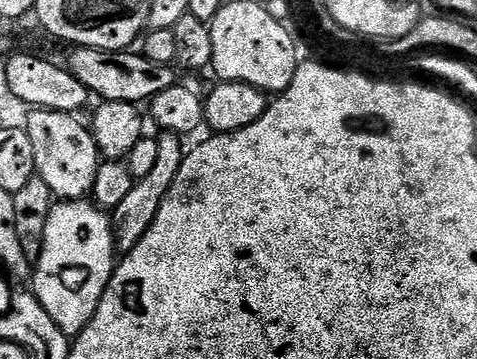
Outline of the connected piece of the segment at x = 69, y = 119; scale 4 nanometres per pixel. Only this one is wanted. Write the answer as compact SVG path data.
M30 109L24 130L31 136L31 144L35 147L36 177L41 178L51 188L54 199L57 200L85 200L92 195L93 185L97 176L97 169L101 167L101 151L93 138L93 131L88 125L80 122L76 113L67 111L53 111L45 109Z

